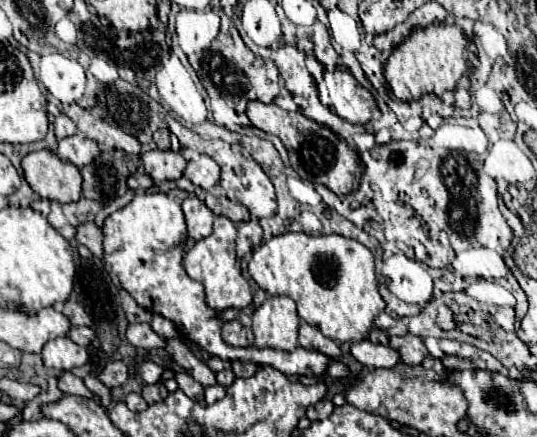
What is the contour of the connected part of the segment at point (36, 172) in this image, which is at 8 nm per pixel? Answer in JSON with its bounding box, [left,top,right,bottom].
[21,151,81,203]

